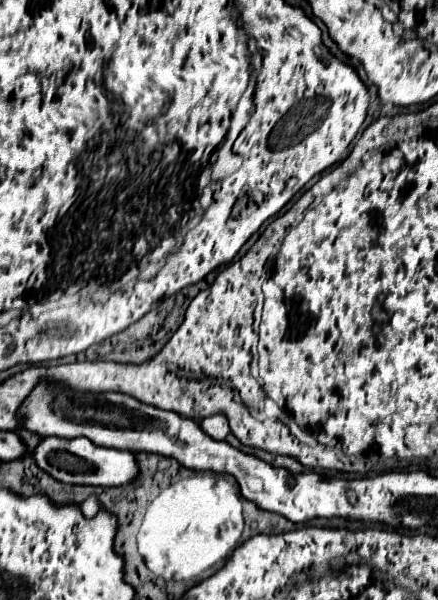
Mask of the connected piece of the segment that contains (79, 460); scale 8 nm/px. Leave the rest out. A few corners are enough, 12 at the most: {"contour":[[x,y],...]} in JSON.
{"contour":[[45,437],[33,459],[73,485],[117,487],[141,473],[135,453],[87,437]]}

